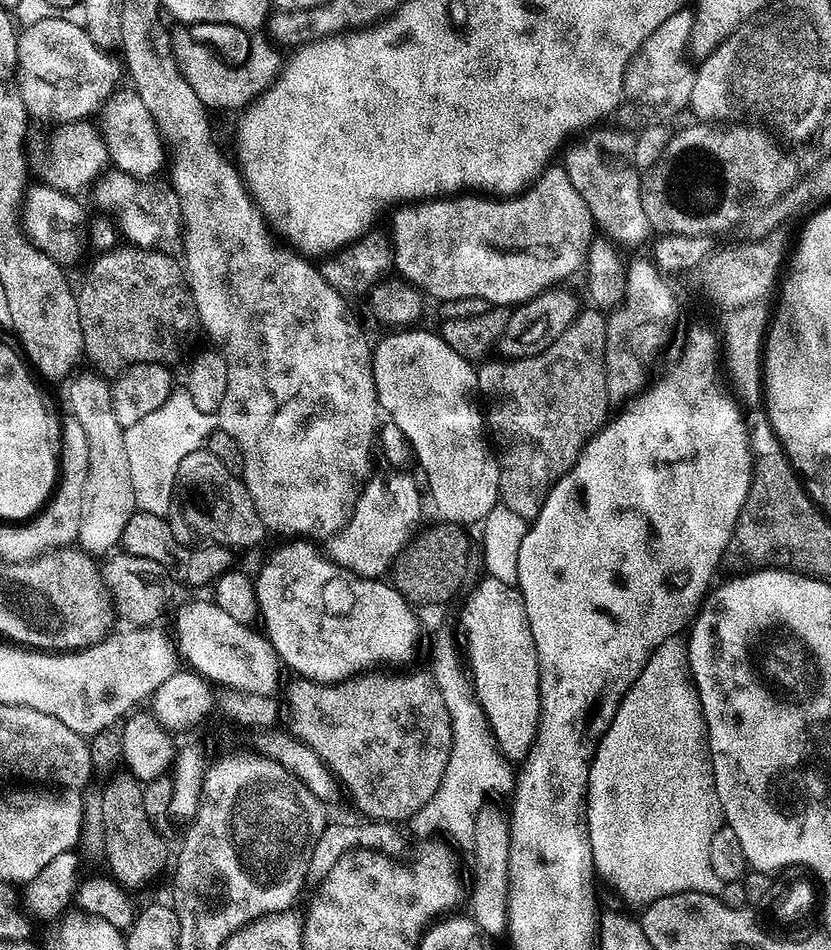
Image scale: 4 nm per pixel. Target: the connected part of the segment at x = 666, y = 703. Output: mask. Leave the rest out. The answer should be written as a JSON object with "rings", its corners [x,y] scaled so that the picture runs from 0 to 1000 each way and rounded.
{"rings":[[[810,672],[797,676],[780,695],[775,707],[763,718],[763,722],[751,732],[751,737],[744,743],[741,755],[732,772],[722,780],[717,797],[712,800],[708,816],[708,885],[712,891],[712,905],[717,908],[718,919],[727,922],[761,952],[779,954],[792,945],[816,941],[817,939],[844,939],[851,943],[866,943],[872,927],[859,920],[859,912],[854,912],[854,884],[862,875],[869,871],[871,854],[866,851],[866,841],[862,835],[862,824],[857,818],[857,801],[852,787],[852,768],[847,755],[847,744],[838,722],[833,718],[833,708],[828,706],[828,683],[824,675]]]}

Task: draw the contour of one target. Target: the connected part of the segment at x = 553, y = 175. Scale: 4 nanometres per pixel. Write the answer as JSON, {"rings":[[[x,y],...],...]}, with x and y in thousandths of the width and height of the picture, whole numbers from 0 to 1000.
{"rings":[[[662,175],[651,185],[645,188],[645,193],[639,198],[632,198],[629,202],[615,208],[598,208],[591,204],[545,204],[533,208],[521,208],[519,211],[507,211],[478,218],[471,224],[472,244],[469,243],[469,254],[472,267],[475,274],[475,285],[483,286],[485,294],[492,299],[499,299],[502,303],[509,305],[516,313],[526,312],[531,318],[540,318],[549,315],[580,315],[590,322],[625,322],[633,316],[640,316],[652,307],[658,307],[662,303],[668,303],[682,291],[688,291],[693,285],[704,281],[708,273],[708,264],[715,252],[712,243],[720,239],[718,233],[714,231],[711,219],[703,211],[699,203],[692,198],[685,183],[679,175]]]}

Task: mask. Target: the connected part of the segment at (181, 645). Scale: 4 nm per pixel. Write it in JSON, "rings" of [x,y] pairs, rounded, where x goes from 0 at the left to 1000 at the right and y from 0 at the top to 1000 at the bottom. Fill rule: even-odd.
{"rings":[[[254,631],[250,632],[231,632],[227,636],[221,636],[212,644],[212,665],[209,664],[209,673],[213,677],[213,685],[223,695],[227,704],[235,705],[242,712],[250,713],[252,717],[261,718],[266,716],[270,720],[283,720],[283,725],[294,728],[315,728],[319,731],[329,727],[327,723],[337,716],[337,701],[339,695],[333,689],[327,677],[323,675],[321,668],[307,665],[303,657],[292,657],[282,651],[277,651],[277,646],[272,646],[272,642],[267,642]]]}

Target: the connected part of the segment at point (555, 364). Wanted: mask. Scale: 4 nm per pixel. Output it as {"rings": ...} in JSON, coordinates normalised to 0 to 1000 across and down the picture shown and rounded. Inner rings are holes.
{"rings":[[[706,328],[656,371],[622,379],[588,378],[575,387],[575,413],[585,426],[585,451],[602,486],[603,525],[635,549],[651,540],[667,512],[734,441],[732,339],[726,332]]]}

